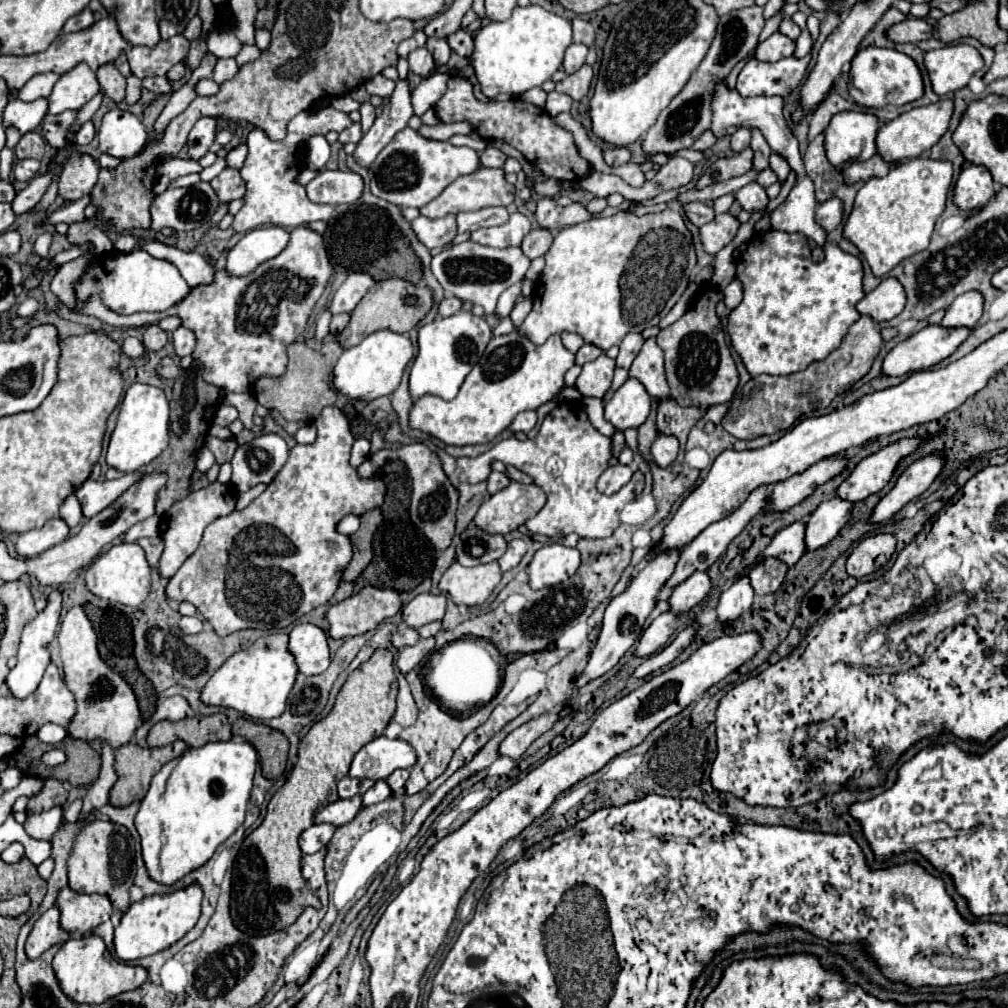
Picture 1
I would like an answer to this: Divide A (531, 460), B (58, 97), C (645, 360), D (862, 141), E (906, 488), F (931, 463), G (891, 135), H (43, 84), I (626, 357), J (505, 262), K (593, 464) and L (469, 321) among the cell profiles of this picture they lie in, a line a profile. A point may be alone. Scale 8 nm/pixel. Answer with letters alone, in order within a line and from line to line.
A K
B
C
D
E F
G
H
I
J
L

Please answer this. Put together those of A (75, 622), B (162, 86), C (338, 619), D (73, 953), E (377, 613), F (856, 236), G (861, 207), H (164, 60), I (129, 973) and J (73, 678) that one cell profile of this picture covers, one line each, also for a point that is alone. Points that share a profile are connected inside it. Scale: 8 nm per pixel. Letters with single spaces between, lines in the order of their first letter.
A J
B
C E
D I
F G
H

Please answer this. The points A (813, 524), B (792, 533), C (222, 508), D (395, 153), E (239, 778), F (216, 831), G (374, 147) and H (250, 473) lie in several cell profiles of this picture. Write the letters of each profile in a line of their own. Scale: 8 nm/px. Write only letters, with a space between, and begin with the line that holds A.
A
B
C
D
E F
G
H

